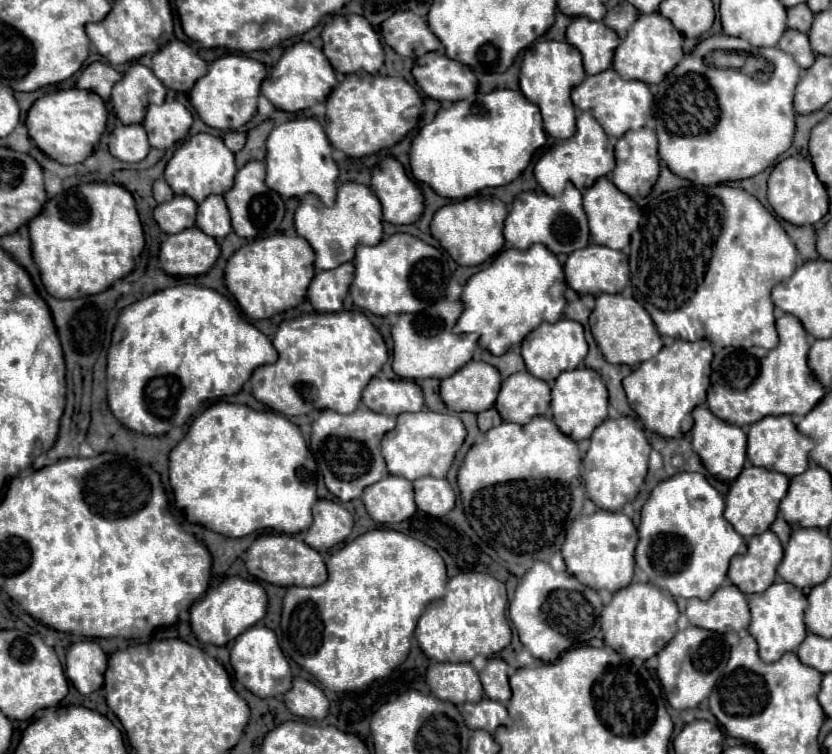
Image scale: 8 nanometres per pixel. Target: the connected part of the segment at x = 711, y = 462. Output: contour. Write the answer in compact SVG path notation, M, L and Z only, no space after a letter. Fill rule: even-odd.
M700 405L692 411L694 427L692 427L692 447L702 459L704 467L710 475L720 481L734 481L744 467L746 461L746 433L738 425L730 425L710 413L708 407Z

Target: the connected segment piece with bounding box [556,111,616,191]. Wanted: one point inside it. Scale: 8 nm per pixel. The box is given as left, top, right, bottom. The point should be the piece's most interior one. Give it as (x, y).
(590, 157)

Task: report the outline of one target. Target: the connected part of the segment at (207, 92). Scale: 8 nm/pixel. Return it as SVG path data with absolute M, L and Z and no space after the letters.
M244 55L218 57L210 65L208 73L200 77L192 87L190 103L208 127L234 131L246 125L256 113L256 99L260 95L260 83L264 81L264 77L266 77L264 65L250 57L244 57Z

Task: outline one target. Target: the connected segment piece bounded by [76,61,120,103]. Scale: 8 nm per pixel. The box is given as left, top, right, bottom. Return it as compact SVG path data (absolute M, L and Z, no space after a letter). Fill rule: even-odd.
M94 61L90 63L82 75L78 77L78 83L76 87L78 89L88 89L88 91L94 91L98 93L106 103L110 101L110 93L112 93L112 87L114 83L120 81L120 73L110 67L108 63L102 61Z

